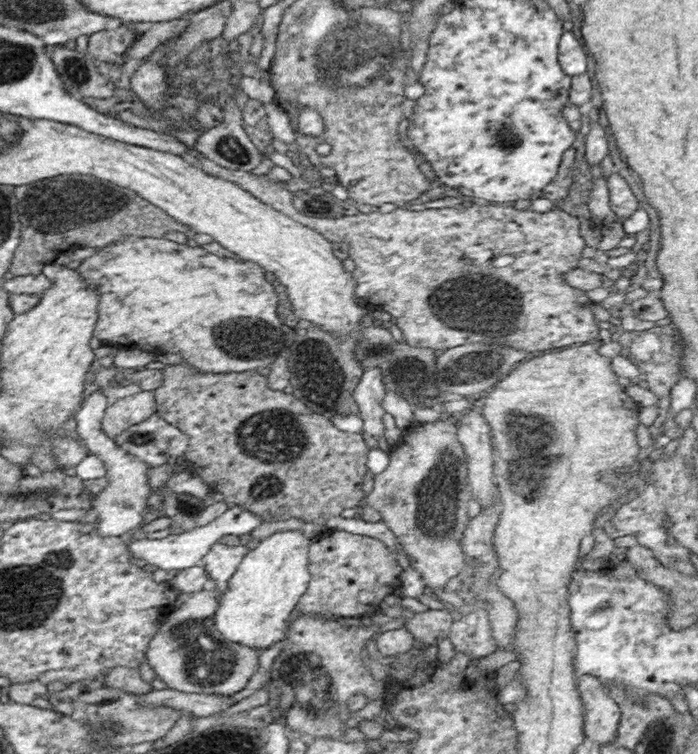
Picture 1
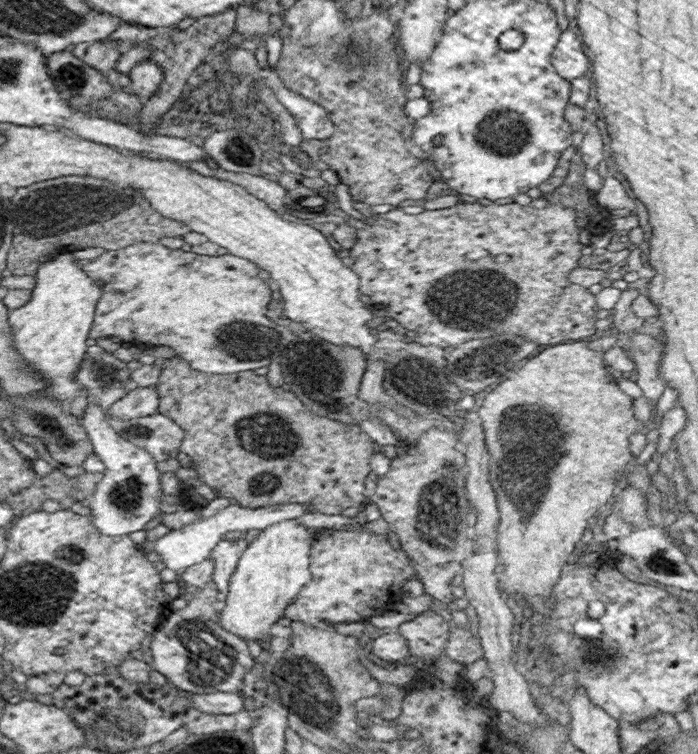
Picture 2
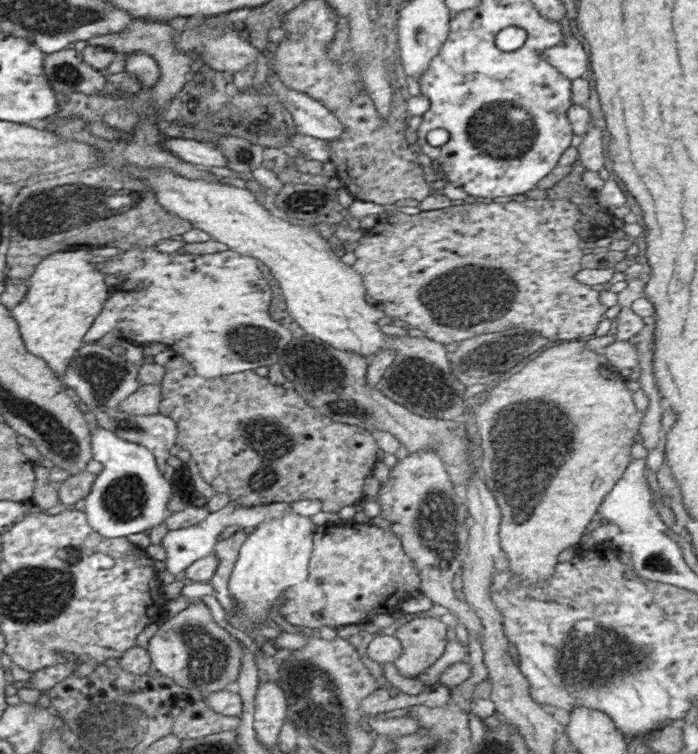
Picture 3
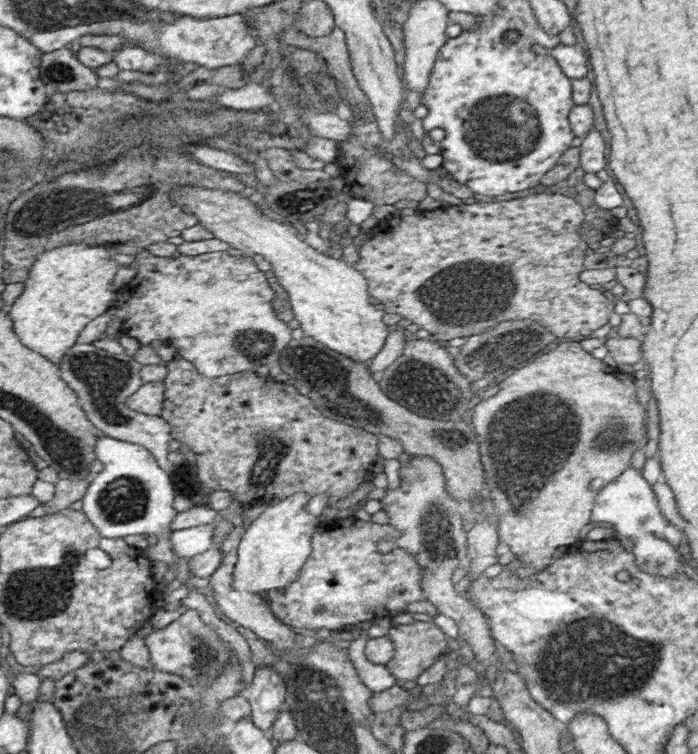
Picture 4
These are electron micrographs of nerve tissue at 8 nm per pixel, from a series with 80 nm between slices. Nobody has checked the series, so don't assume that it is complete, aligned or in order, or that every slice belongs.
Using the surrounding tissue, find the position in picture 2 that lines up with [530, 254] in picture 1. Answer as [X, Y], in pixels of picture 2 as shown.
[529, 252]

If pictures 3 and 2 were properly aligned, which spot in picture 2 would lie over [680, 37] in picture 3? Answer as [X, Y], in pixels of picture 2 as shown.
[680, 37]

